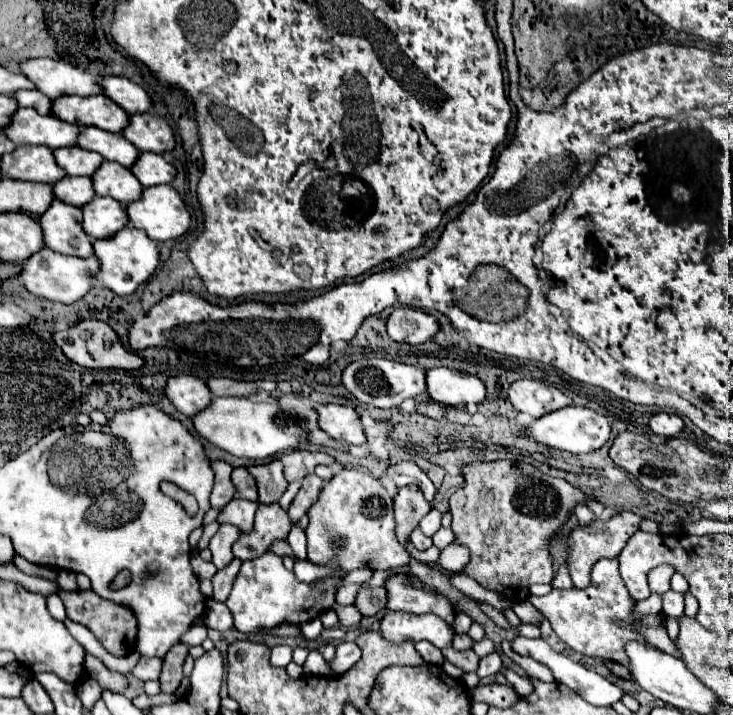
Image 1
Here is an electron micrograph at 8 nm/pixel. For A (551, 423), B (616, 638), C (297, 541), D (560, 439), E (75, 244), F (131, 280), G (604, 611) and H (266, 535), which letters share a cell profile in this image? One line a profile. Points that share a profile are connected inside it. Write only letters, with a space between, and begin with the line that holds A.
A D
B G
C
E
F
H

